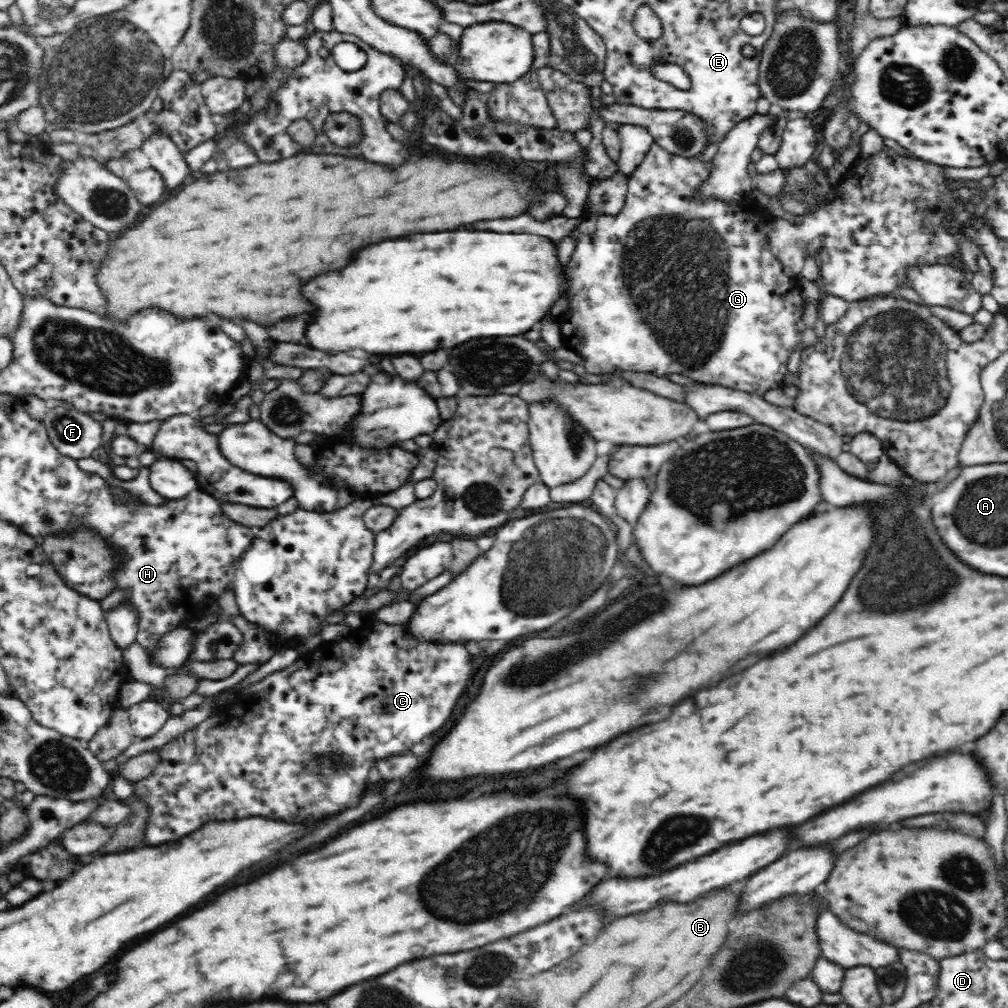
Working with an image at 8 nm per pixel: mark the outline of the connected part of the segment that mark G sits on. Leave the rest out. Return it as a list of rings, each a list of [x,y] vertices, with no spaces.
[[[653,143],[642,164],[630,173],[630,178],[627,178],[628,194],[622,210],[616,216],[588,216],[584,224],[580,224],[578,230],[574,232],[578,244],[566,268],[566,276],[570,278],[568,304],[570,308],[578,308],[572,314],[570,324],[574,326],[574,336],[582,340],[578,352],[584,357],[584,366],[588,373],[603,375],[618,369],[631,370],[633,373],[652,373],[659,377],[678,373],[687,375],[698,383],[725,386],[757,394],[759,397],[770,389],[778,390],[784,386],[783,378],[789,371],[788,359],[802,342],[802,332],[806,328],[802,323],[805,298],[802,296],[801,288],[796,286],[792,278],[784,274],[780,261],[768,249],[768,239],[762,229],[766,218],[764,208],[747,199],[742,200],[740,204],[739,200],[707,199],[702,194],[702,184],[710,177],[712,168],[714,168],[712,162],[700,161],[700,155],[675,155]]]

